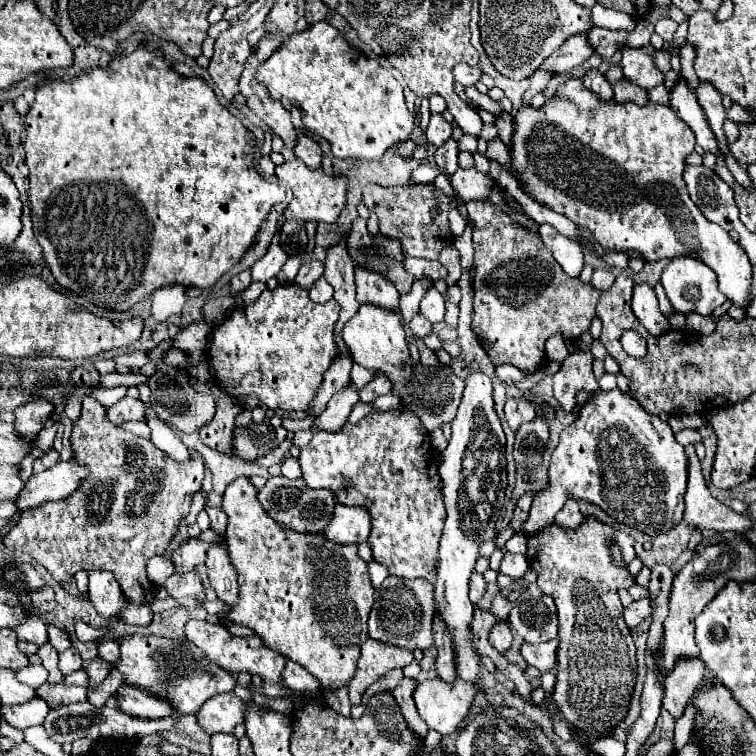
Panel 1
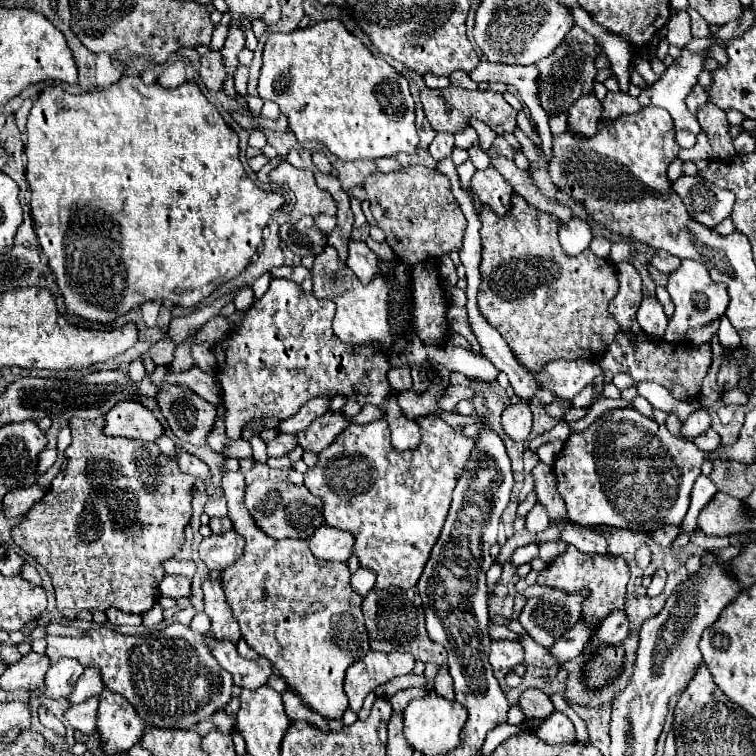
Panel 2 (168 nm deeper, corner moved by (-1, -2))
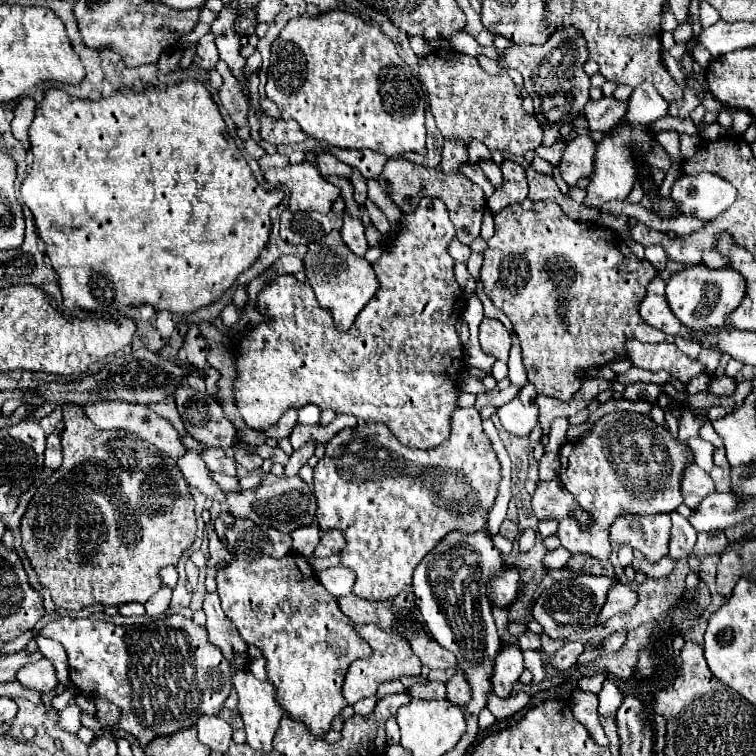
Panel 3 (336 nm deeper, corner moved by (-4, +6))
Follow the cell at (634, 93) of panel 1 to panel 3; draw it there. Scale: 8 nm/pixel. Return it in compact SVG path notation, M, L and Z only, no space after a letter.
M613 95L599 101L589 101L585 105L585 117L591 131L611 131L625 115L627 101L619 101Z

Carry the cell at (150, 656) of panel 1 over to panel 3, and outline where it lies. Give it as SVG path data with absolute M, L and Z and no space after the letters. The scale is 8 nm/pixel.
M171 615L133 627L63 617L45 625L41 629L41 635L59 641L65 647L71 667L71 681L77 685L77 689L115 703L121 709L119 727L135 735L141 745L155 737L173 735L181 729L193 727L201 715L217 715L233 689L233 671L227 665L227 659L221 655L221 651L217 651L217 647L213 647L213 643L209 643L205 627L197 625L185 615Z

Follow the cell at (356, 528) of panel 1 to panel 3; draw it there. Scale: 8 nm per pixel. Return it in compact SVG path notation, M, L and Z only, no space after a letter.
M321 529L321 541L315 549L315 557L329 557L335 553L341 553L345 547L345 539L341 535L341 531L325 531Z

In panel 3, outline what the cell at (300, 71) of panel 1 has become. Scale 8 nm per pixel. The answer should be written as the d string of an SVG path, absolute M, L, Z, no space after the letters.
M327 11L323 15L317 17L299 17L299 19L291 19L283 31L279 33L279 37L273 41L271 47L271 65L267 71L267 97L271 101L277 103L277 107L281 109L281 119L289 121L297 121L301 125L301 129L315 139L323 139L329 145L341 147L341 149L373 149L377 153L383 153L387 157L395 157L399 153L405 151L415 151L415 153L425 153L425 101L423 101L423 89L419 85L419 79L409 71L409 65L399 57L395 43L375 25L365 23L361 17L353 15L353 13L345 13L345 11Z

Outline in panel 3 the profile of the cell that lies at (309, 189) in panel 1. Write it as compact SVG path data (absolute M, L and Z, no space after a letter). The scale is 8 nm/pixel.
M307 161L287 167L269 167L265 169L265 179L273 185L283 183L289 187L291 211L329 213L333 201L341 195L341 191L335 185L327 183Z

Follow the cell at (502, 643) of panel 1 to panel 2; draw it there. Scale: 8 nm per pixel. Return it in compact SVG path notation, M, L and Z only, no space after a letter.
M492 641L490 663L498 679L504 679L518 663L522 663L522 659L524 659L524 649L520 641Z

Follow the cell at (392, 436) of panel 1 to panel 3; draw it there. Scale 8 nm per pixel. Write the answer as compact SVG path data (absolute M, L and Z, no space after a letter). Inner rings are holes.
M475 407L469 409L457 409L451 415L451 431L449 431L449 439L445 443L441 443L439 447L435 447L433 451L419 451L419 449L411 449L399 443L399 439L389 431L389 427L385 427L385 423L363 423L357 425L353 429L345 429L339 431L327 445L325 445L325 457L319 459L319 463L313 467L313 487L315 487L315 497L317 497L317 523L321 529L341 529L343 537L347 541L345 549L341 551L343 557L343 565L353 569L357 573L355 579L355 587L353 593L363 597L363 599L373 599L373 601L385 601L385 599L393 599L395 595L399 595L405 587L411 587L411 575L417 567L417 563L421 563L421 559L439 543L439 539L443 539L449 531L453 529L465 529L469 531L477 531L481 527L485 527L487 523L487 515L493 507L493 501L497 497L497 485L499 485L499 461L491 449L491 441L487 439L487 435L481 429L481 417L479 411ZM429 469L443 469L447 475L429 475Z

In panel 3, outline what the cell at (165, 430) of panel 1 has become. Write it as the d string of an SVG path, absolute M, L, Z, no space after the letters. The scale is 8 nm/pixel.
M209 471L209 477L211 477L213 481L217 481L217 485L219 485L223 491L239 491L239 485L237 485L237 479L235 479L235 477L221 475L221 473L213 473L213 471Z

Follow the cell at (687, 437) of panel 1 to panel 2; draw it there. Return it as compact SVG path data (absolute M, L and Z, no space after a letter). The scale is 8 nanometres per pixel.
M708 429L706 433L702 433L700 437L696 437L696 447L700 447L702 451L714 451L720 445L720 435L714 429Z

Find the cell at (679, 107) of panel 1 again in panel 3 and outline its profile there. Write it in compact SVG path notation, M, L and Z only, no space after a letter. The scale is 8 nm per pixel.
M663 131L657 135L657 141L665 147L665 151L673 159L673 163L681 161L679 159L679 133L677 131Z

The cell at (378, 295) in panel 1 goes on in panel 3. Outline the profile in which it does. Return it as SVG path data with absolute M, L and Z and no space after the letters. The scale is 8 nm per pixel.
M347 213L343 215L343 229L341 229L341 237L345 241L345 245L357 255L357 257L365 257L367 249L369 249L369 243L367 243L367 237L365 237L365 227L361 223L361 219L353 219L349 217Z

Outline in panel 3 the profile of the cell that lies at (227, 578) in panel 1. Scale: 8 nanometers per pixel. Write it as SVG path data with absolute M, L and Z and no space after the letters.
M217 593L205 595L203 611L207 613L209 641L223 651L225 659L231 661L233 653L245 653L247 651L247 643L241 639L241 635L237 635L237 629L233 627L233 623L229 623L227 615L223 613Z

